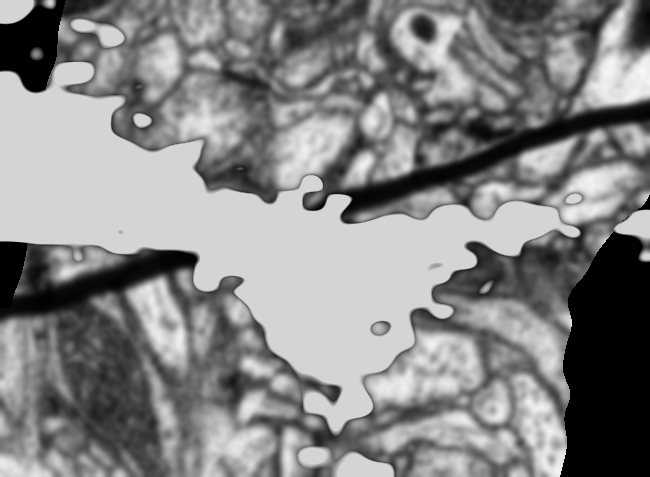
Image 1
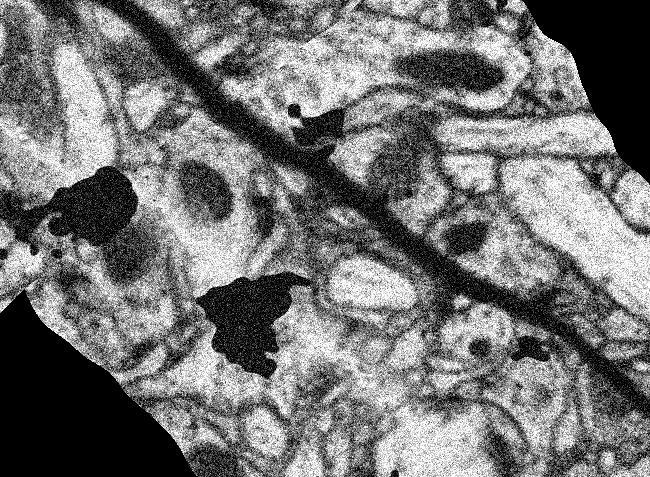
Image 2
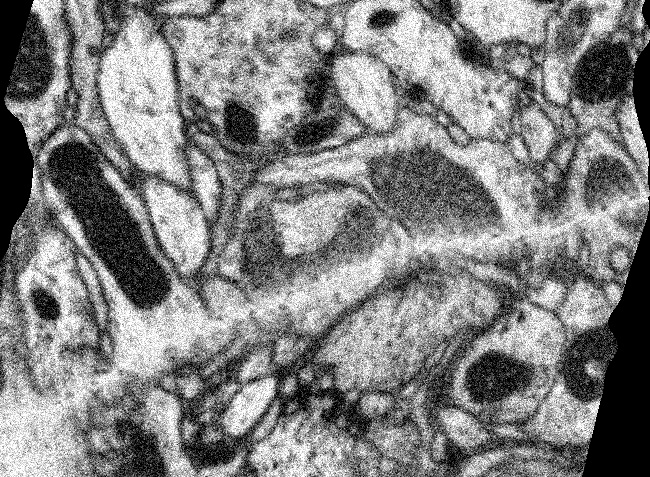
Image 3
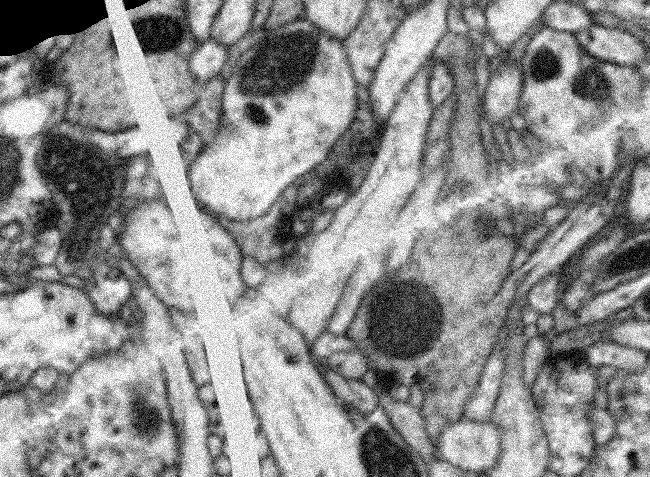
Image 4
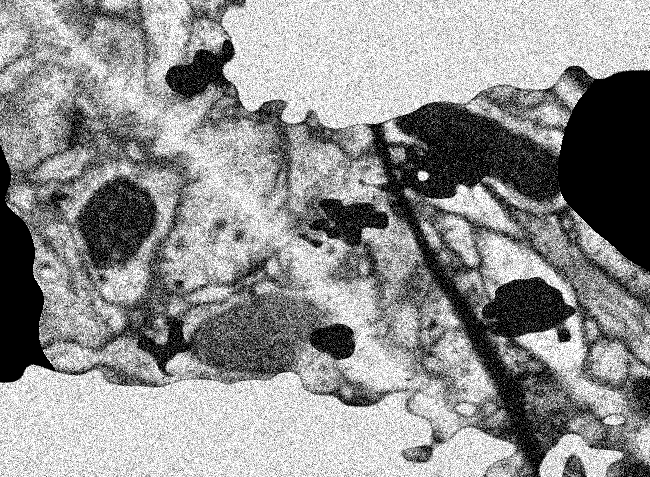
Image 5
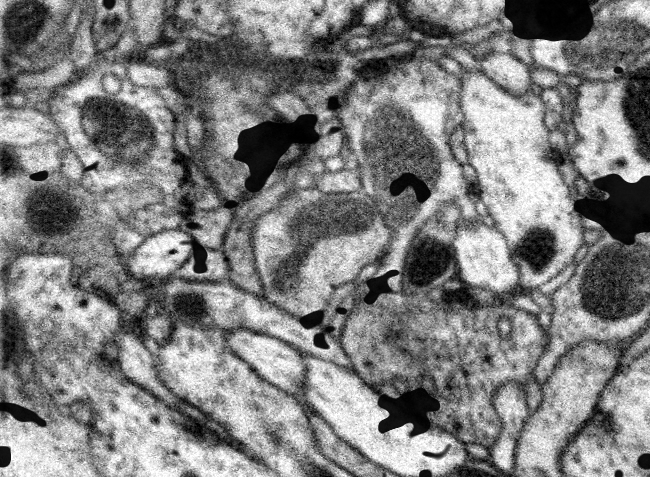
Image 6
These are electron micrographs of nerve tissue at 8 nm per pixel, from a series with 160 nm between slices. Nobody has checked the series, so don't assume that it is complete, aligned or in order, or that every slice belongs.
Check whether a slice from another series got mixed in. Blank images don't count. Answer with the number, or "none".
4

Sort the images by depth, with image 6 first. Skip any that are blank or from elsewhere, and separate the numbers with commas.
6, 3, 5, 2, 1

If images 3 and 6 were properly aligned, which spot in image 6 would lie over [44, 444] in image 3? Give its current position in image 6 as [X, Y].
[50, 440]

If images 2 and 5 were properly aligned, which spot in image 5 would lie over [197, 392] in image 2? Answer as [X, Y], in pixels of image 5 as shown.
[134, 374]

